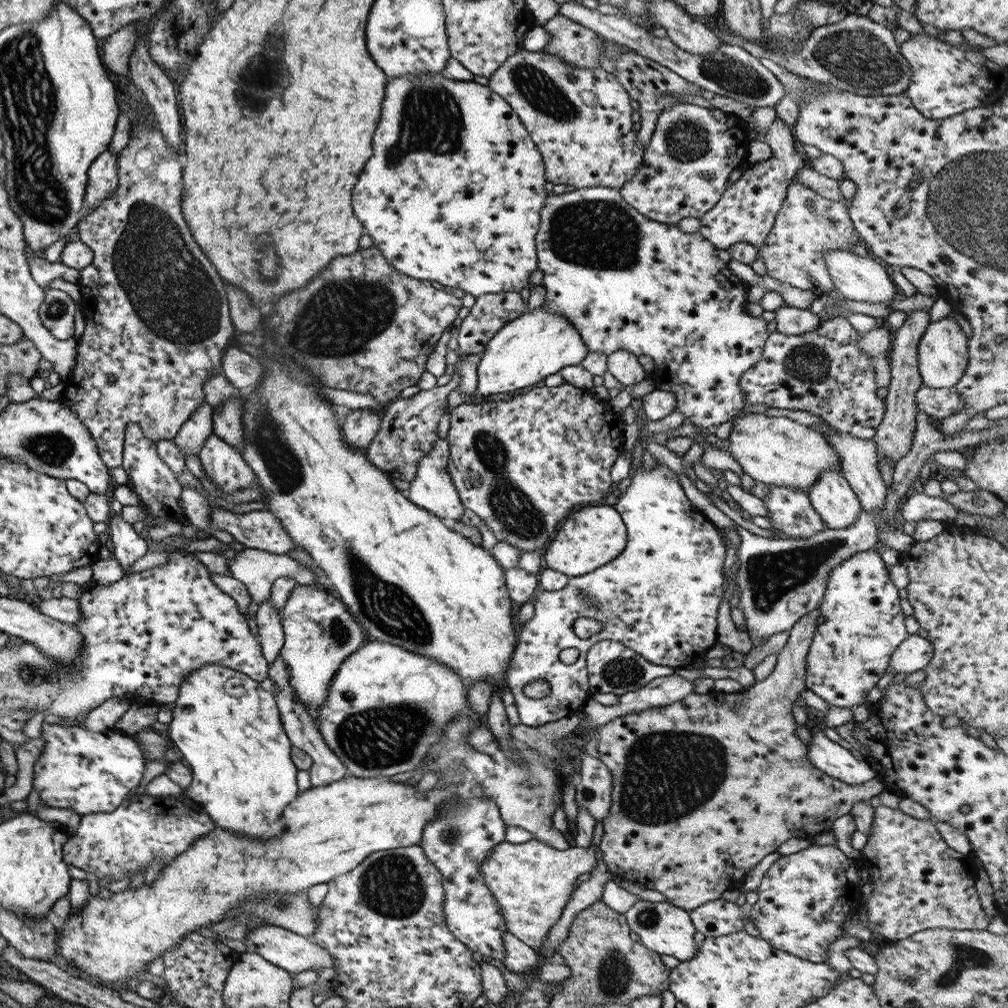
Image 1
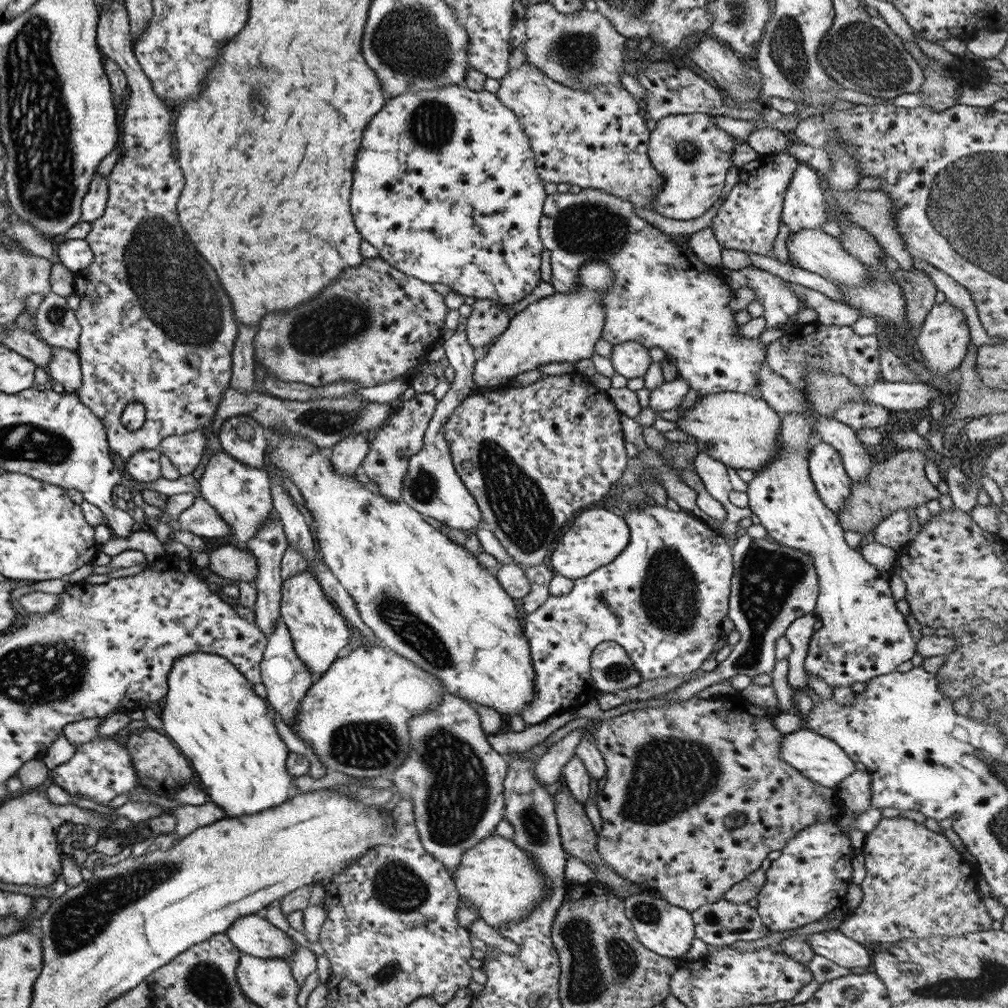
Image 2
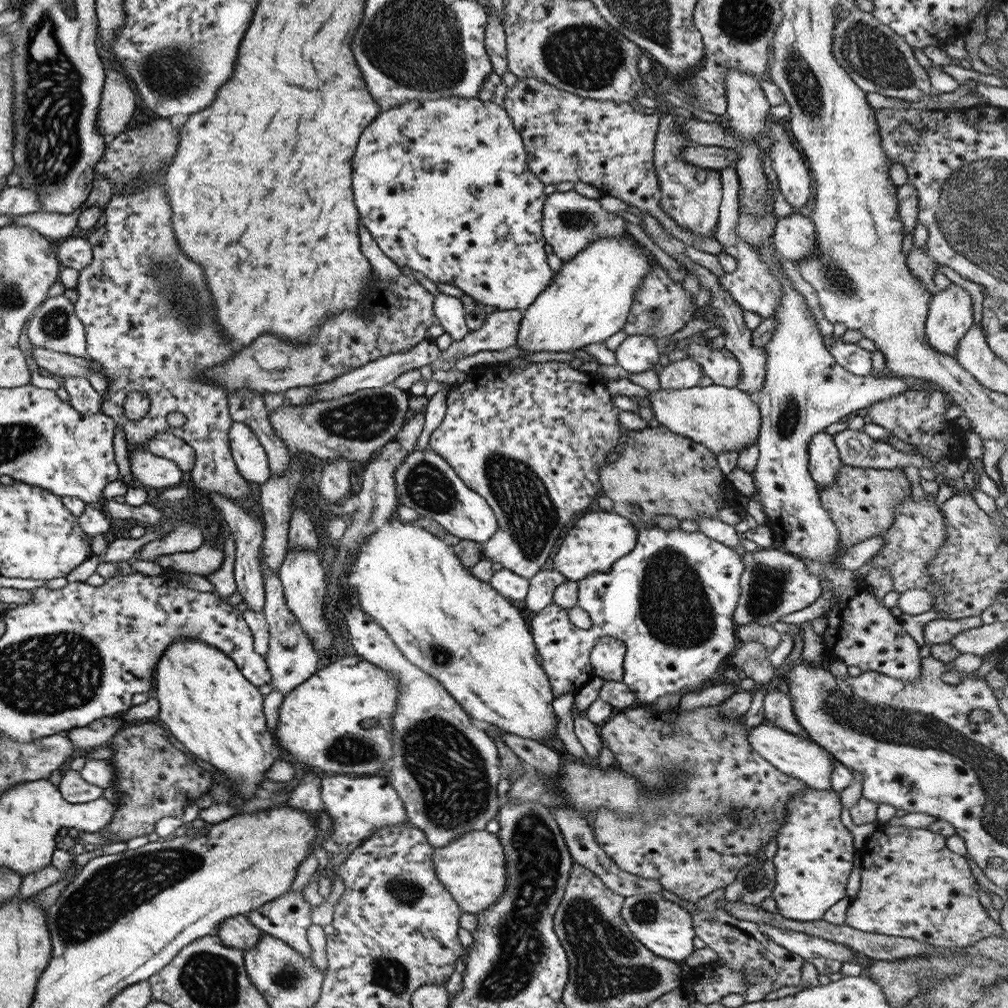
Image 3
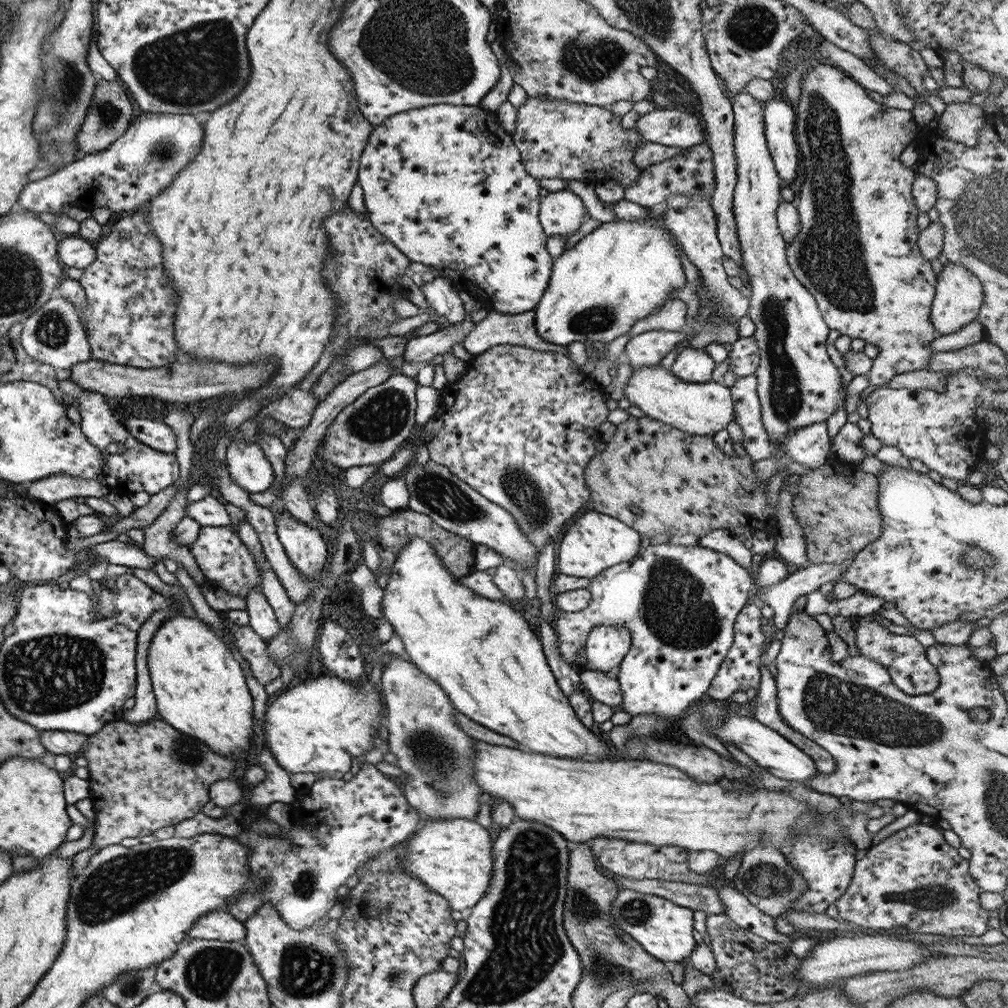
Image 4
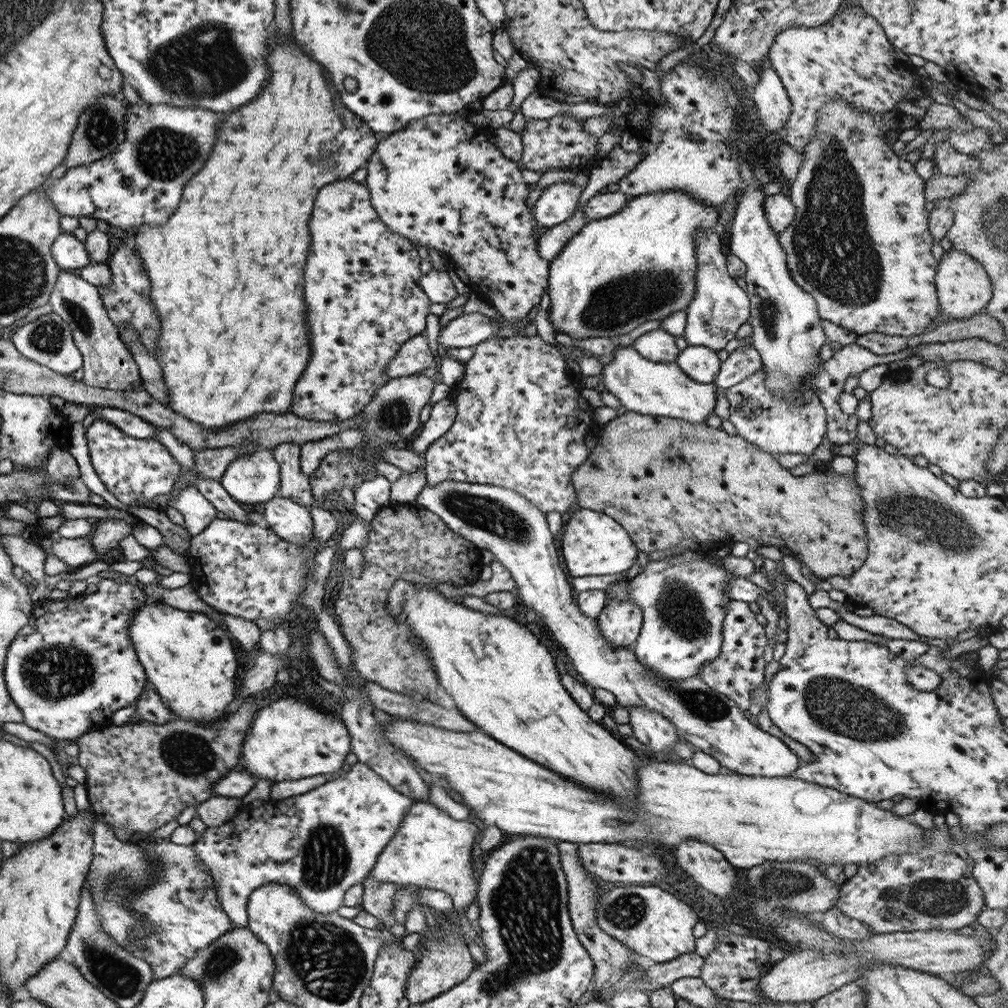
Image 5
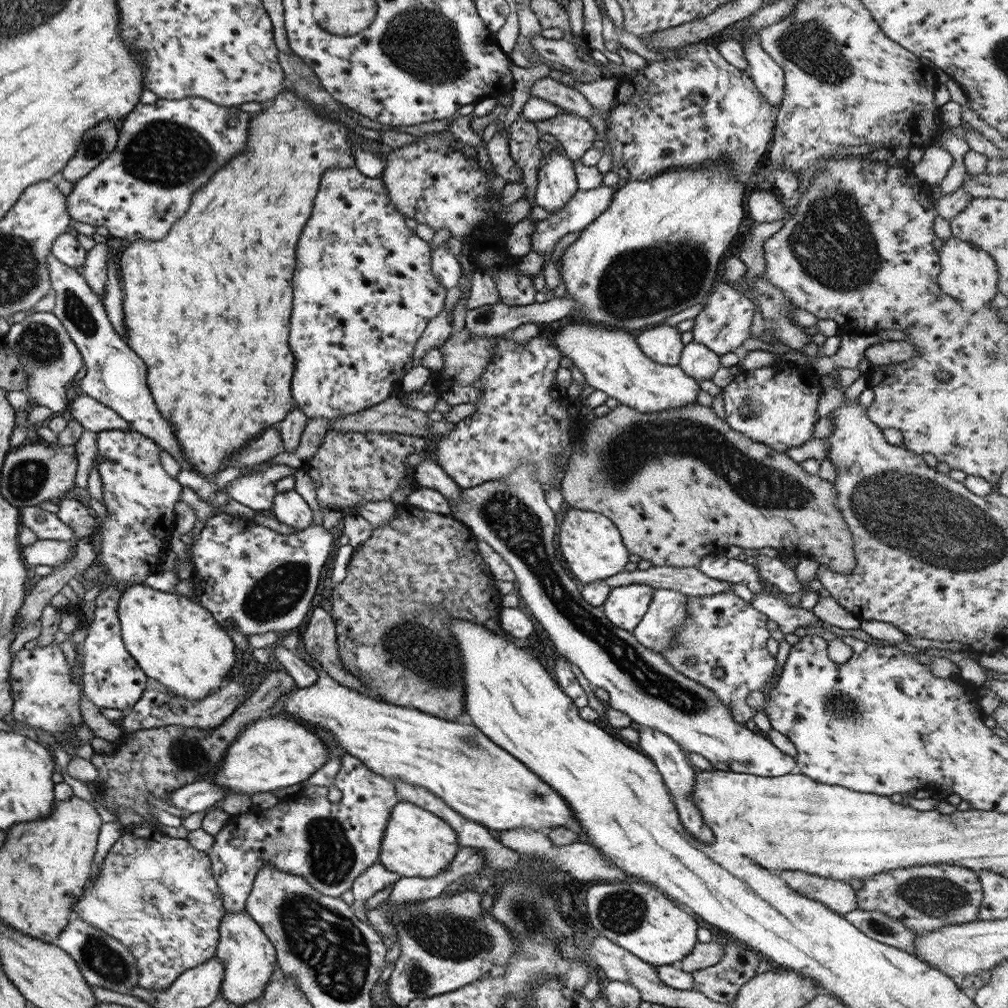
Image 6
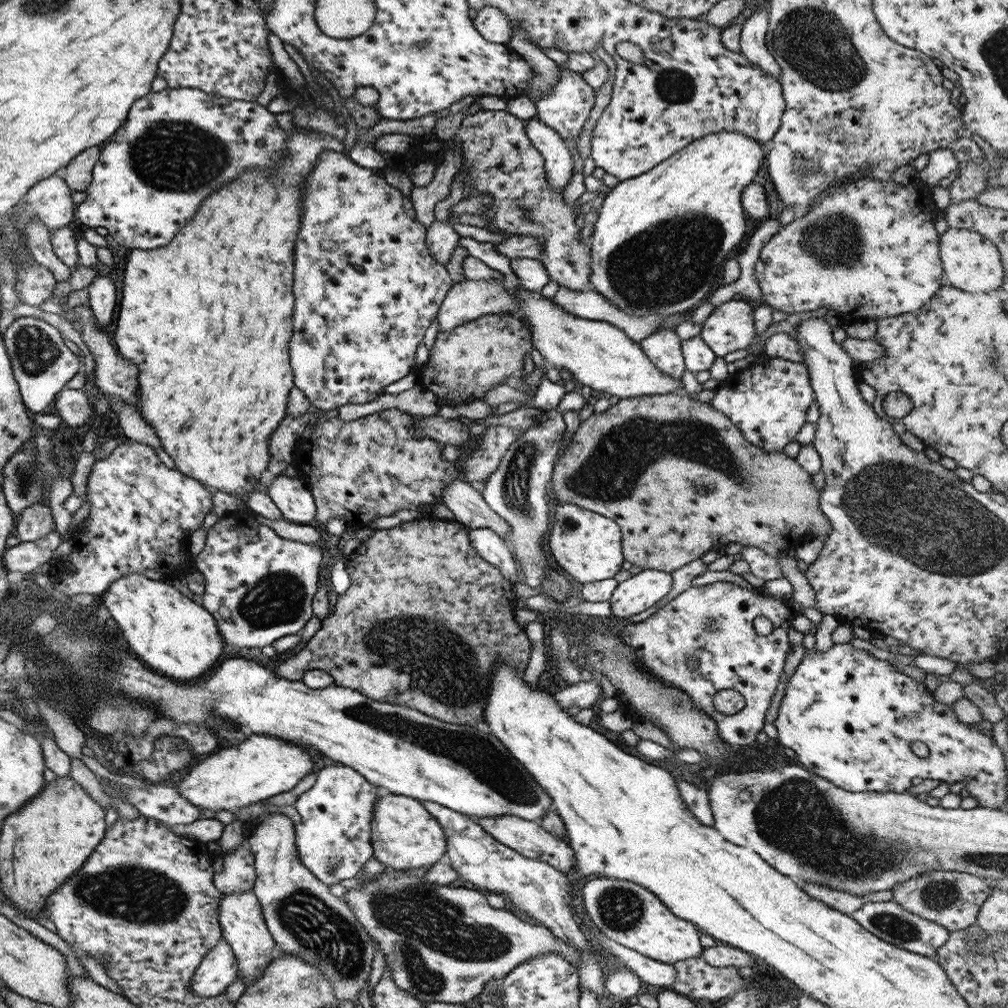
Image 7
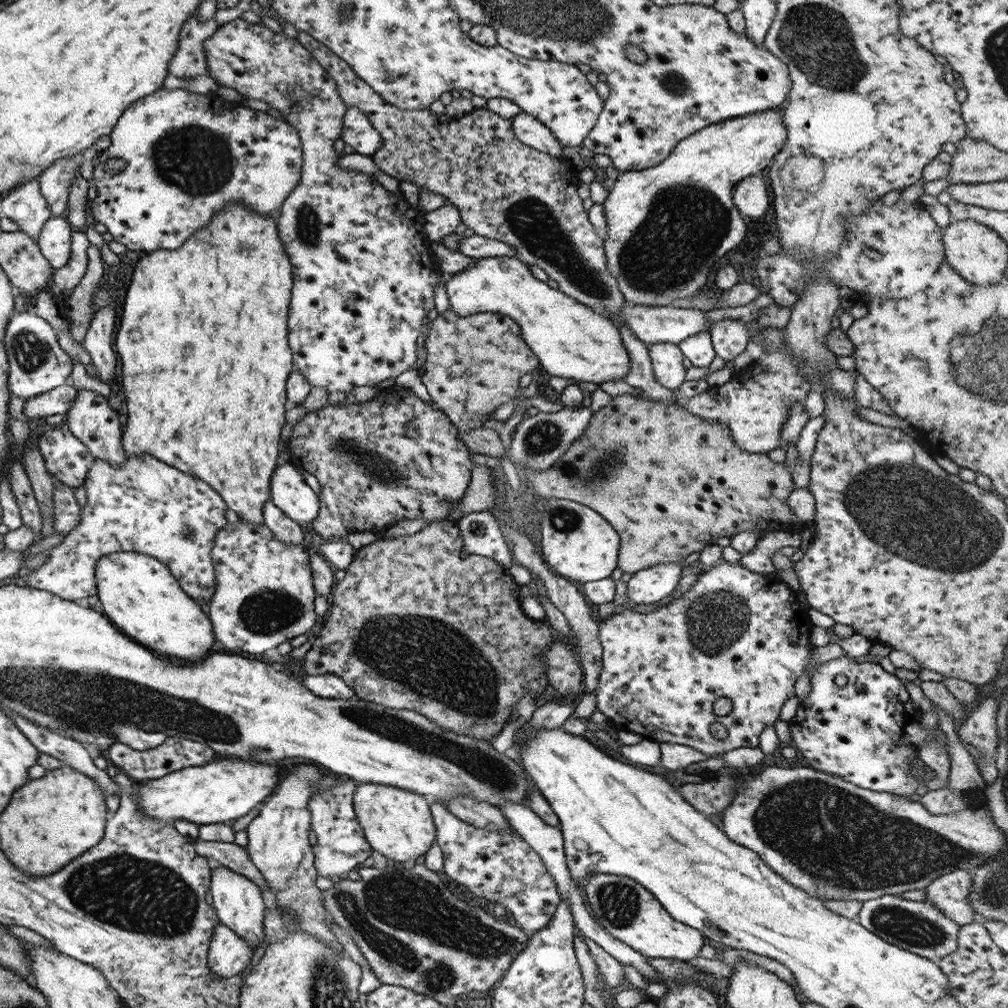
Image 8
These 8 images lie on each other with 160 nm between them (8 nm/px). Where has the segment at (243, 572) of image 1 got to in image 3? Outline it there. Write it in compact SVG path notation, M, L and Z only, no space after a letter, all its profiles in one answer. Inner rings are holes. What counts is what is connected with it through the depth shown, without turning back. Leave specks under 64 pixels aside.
M204 542L193 552L162 554L152 560L164 570L170 569L206 576L221 566L223 557L221 547L209 546Z

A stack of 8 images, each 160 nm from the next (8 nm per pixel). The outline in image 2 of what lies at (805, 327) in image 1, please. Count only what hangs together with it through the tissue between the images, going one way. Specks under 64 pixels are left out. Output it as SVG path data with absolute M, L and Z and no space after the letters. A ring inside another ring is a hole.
M752 264L737 270L720 267L718 277L733 292L741 286L748 286L753 290L754 298L763 307L765 328L784 328L785 322L788 322L790 326L797 324L794 316L799 312L800 302L792 288L785 285L781 278Z

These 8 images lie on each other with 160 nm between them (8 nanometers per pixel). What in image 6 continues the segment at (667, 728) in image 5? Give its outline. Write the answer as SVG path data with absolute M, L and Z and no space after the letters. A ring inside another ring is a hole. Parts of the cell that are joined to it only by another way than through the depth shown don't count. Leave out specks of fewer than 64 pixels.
M640 726L637 732L639 733L637 744L639 744L639 748L641 748L641 753L647 758L652 759L653 764L657 767L659 774L662 776L663 784L666 786L670 794L670 799L675 805L680 824L683 825L683 828L685 828L693 838L696 838L696 841L707 844L713 842L714 836L711 829L707 825L704 825L702 814L697 808L697 805L692 801L692 784L694 783L694 776L697 770L687 766L681 748L666 734L657 732L652 728L647 728L646 726Z

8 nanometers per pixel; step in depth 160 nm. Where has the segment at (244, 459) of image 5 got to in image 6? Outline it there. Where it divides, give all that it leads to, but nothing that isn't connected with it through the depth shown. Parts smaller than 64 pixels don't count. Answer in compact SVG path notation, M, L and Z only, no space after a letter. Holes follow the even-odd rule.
M275 464L263 471L247 473L227 483L225 490L231 499L240 502L251 510L269 513L275 489L273 482L292 474L292 469L284 464Z

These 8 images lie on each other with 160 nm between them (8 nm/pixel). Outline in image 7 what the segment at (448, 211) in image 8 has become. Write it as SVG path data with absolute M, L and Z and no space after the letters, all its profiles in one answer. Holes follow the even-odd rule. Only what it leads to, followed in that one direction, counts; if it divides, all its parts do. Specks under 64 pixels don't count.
M434 220L424 232L424 241L431 256L443 266L449 260L453 248L458 246L458 237L447 221Z

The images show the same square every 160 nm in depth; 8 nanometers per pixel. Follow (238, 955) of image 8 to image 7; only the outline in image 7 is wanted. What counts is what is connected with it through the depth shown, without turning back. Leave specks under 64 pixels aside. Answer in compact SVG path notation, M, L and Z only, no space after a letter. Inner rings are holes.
M220 939L207 951L191 975L189 990L197 998L209 999L219 996L238 978L237 969L231 947Z

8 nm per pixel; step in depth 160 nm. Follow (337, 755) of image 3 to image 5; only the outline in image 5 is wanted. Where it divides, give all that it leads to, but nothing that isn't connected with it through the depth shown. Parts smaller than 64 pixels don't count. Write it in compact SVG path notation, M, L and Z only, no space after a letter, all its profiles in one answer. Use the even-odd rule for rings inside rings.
M287 696L261 707L256 712L255 718L250 722L249 734L243 739L239 763L243 764L242 770L252 774L256 780L259 778L266 778L271 782L299 780L299 778L329 774L339 768L345 768L343 759L349 753L349 747L350 738L341 719L337 719L331 713L318 711L311 703Z

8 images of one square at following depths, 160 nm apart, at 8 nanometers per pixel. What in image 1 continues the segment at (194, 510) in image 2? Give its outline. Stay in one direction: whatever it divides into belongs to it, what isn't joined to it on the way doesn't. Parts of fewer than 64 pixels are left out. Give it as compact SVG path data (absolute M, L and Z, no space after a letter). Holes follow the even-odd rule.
M211 504L211 530L225 530L246 548L274 555L287 555L294 545L279 520L267 510L233 514Z

